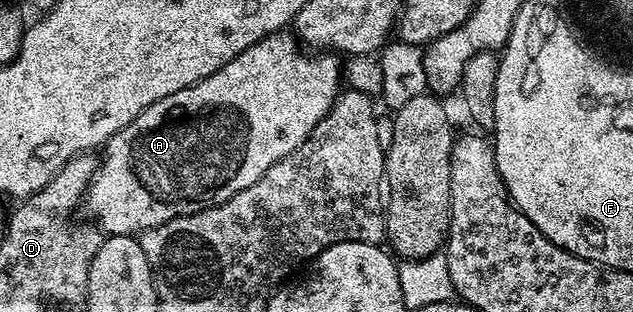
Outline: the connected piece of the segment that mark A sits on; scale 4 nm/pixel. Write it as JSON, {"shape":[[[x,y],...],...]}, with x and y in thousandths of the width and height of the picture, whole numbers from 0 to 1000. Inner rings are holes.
{"shape":[[[458,103],[427,106],[419,125],[400,138],[400,151],[381,163],[381,176],[362,189],[362,202],[355,202],[355,215],[336,228],[336,240],[330,240],[324,253],[280,292],[280,304],[267,304],[261,317],[242,330],[229,356],[223,356],[223,369],[216,369],[216,381],[210,381],[210,394],[204,394],[204,407],[185,420],[185,433],[174,439],[161,481],[161,490],[164,487],[163,516],[160,503],[150,545],[150,571],[139,606],[137,654],[141,651],[141,683],[145,696],[142,705],[169,753],[218,753],[227,747],[231,734],[246,734],[275,696],[291,696],[300,683],[316,683],[321,670],[335,670],[340,657],[368,638],[368,625],[387,612],[387,599],[400,599],[400,587],[406,587],[406,574],[412,574],[412,561],[419,561],[419,548],[425,548],[425,535],[431,535],[431,522],[438,522],[444,510],[450,510],[450,497],[469,484],[469,471],[476,471],[476,458],[482,458],[482,446],[491,439],[494,407],[501,407],[501,394],[507,381],[513,381],[513,369],[526,343],[526,330],[539,295],[539,276],[536,276],[536,260],[539,272],[537,186],[523,163],[491,176],[498,183],[488,183],[477,163],[482,167],[476,154],[474,135]]]}

